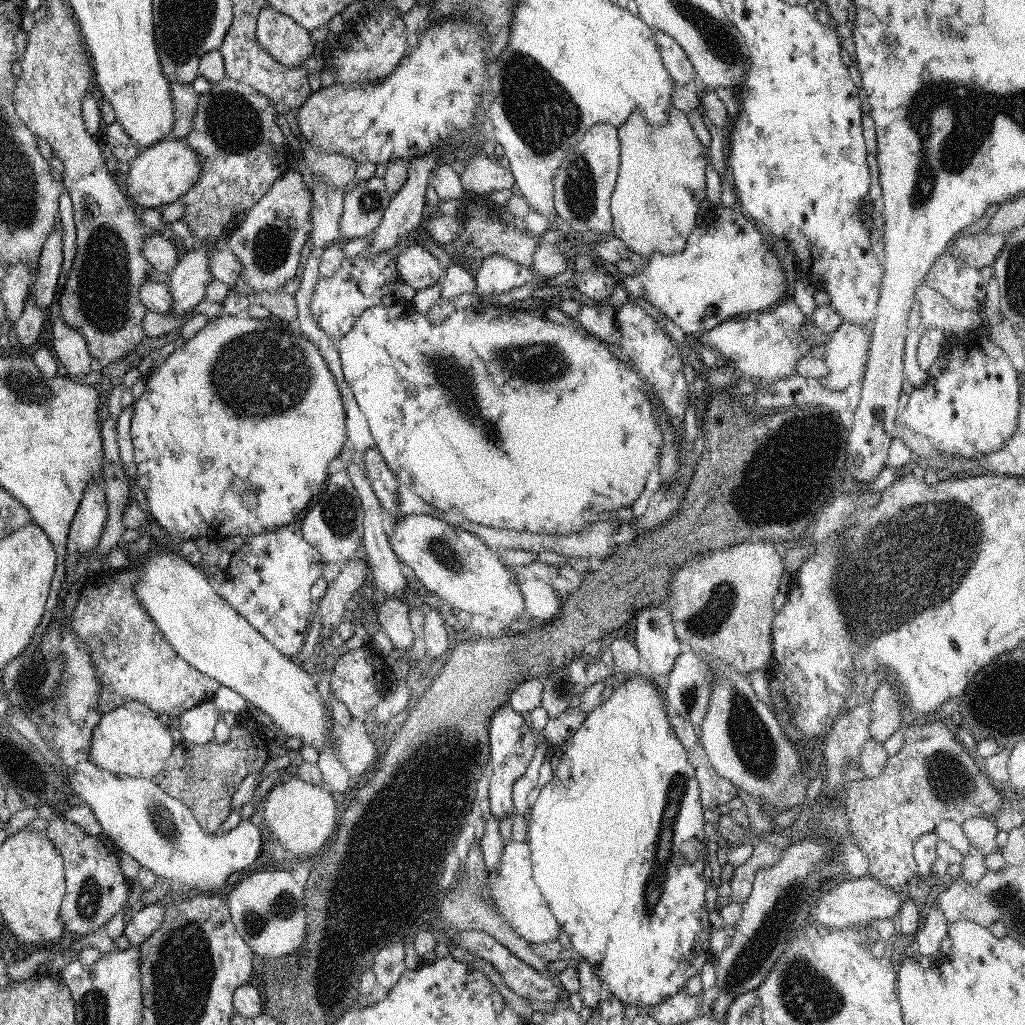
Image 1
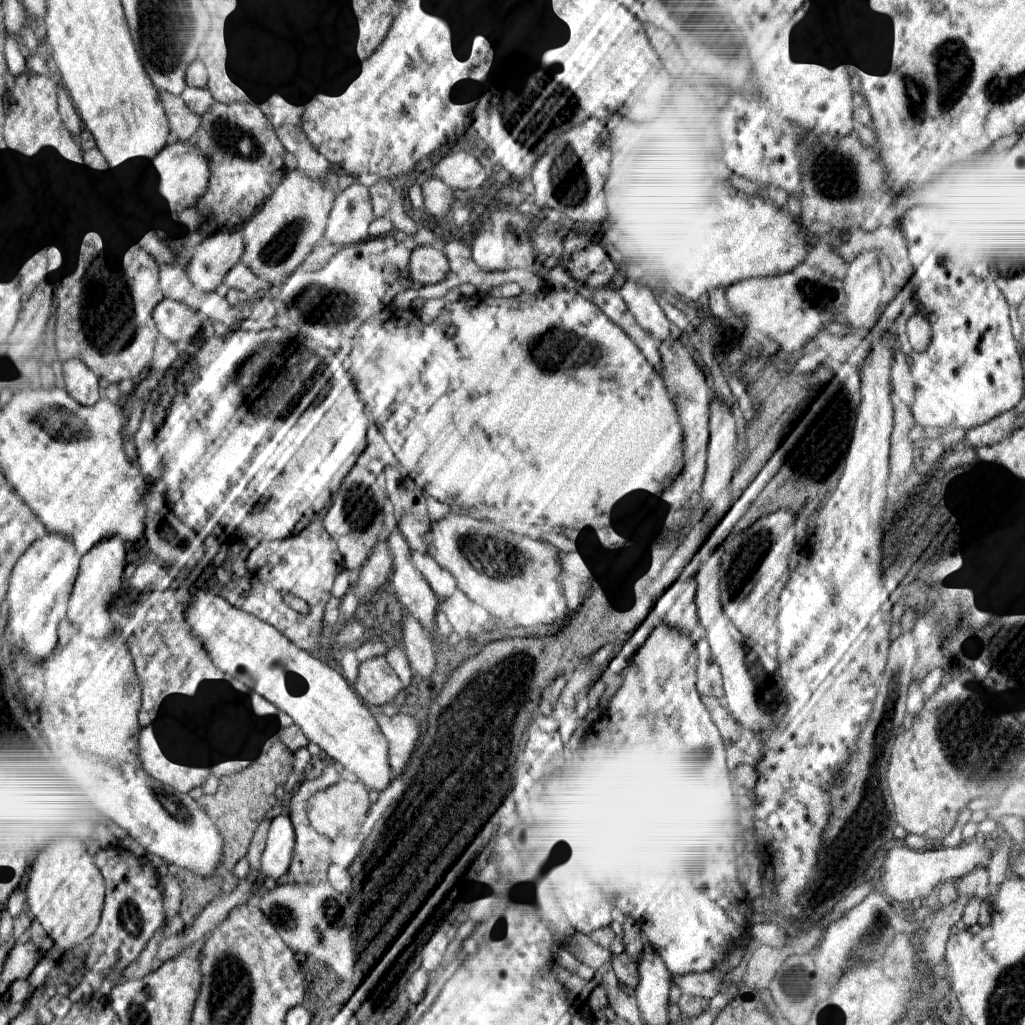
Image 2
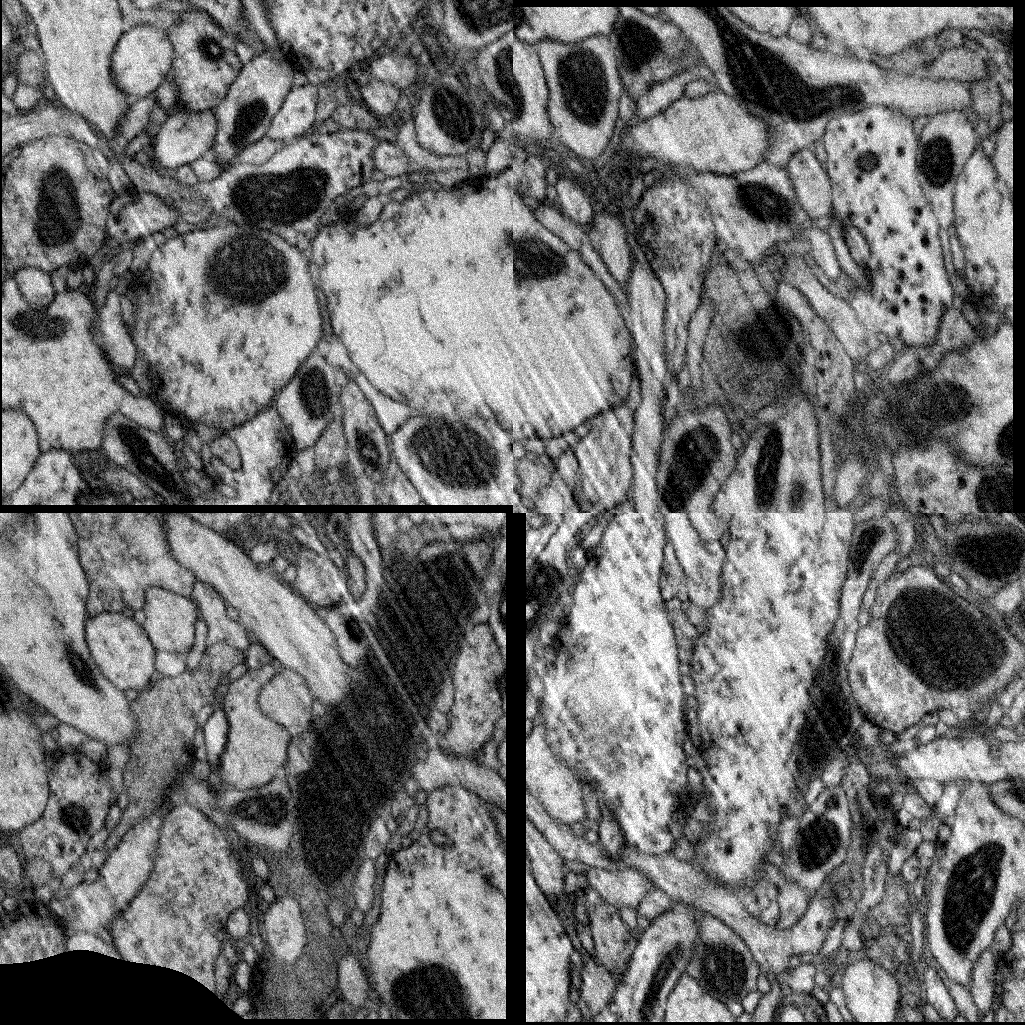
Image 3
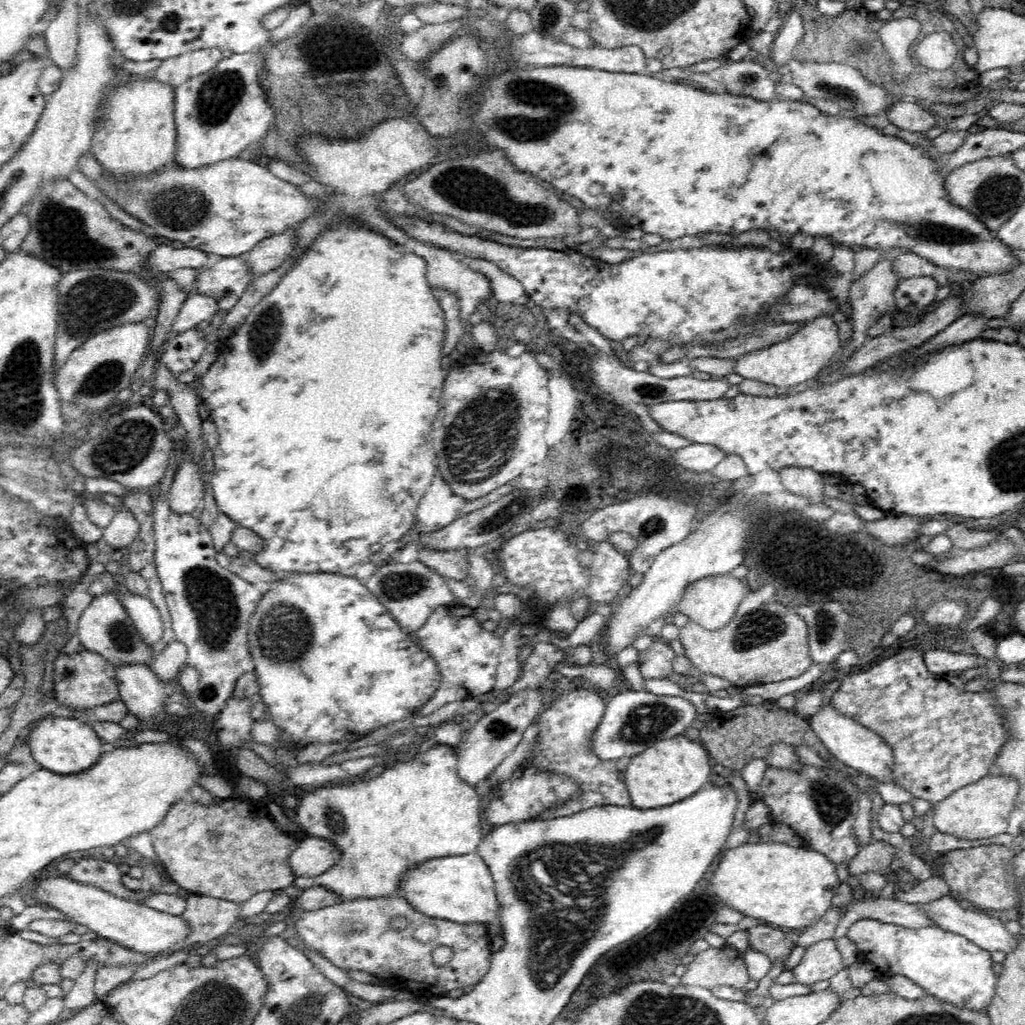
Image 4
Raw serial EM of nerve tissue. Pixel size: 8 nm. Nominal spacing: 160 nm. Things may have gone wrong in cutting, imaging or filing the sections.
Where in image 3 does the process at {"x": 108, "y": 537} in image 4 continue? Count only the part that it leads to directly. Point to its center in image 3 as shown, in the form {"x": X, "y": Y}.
{"x": 381, "y": 98}

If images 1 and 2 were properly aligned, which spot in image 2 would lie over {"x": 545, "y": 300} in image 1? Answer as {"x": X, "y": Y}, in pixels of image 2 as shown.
{"x": 540, "y": 286}

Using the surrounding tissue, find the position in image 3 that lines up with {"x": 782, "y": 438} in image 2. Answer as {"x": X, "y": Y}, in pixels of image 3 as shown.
{"x": 717, "y": 343}

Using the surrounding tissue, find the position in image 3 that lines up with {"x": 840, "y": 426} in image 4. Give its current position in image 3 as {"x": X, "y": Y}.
{"x": 469, "y": 822}

